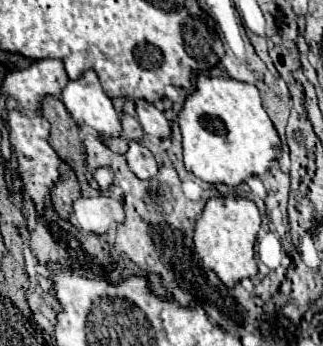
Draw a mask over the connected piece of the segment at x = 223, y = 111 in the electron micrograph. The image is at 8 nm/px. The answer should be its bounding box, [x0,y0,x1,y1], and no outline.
[179,76,281,186]

